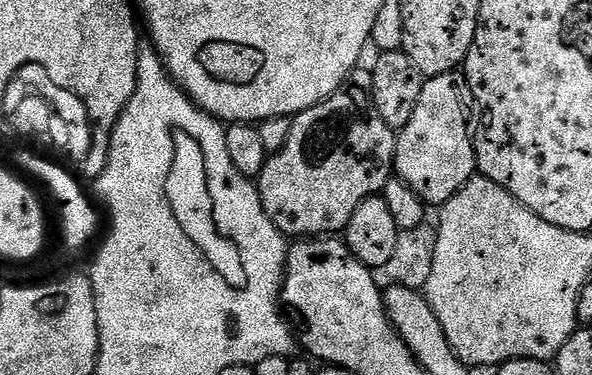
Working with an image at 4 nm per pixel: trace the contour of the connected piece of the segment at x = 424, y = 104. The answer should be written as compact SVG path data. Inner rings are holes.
M456 70L453 72L446 72L440 76L432 76L430 78L424 79L423 89L421 90L421 98L417 98L417 110L413 110L413 118L409 118L409 122L404 128L398 133L396 142L395 142L395 166L393 169L394 175L398 179L403 180L413 189L417 195L423 200L423 203L428 206L442 206L449 202L449 198L453 198L453 194L457 194L461 191L466 184L471 181L472 176L476 175L477 169L475 167L475 142L472 136L473 124L467 121L467 115L472 115L473 105L475 99L473 94L469 90L467 85L467 77L463 75L462 71Z

